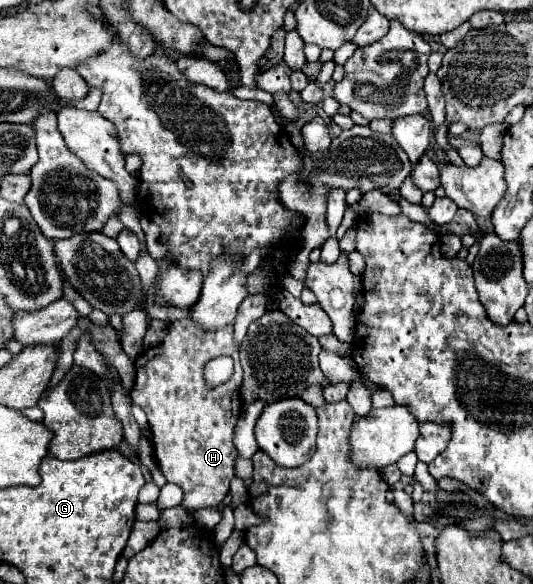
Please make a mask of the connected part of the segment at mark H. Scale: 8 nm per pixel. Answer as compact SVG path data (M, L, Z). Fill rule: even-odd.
M176 320L170 324L164 342L146 348L136 358L134 366L136 380L130 398L148 416L158 468L168 482L182 488L182 508L186 512L218 508L234 476L238 452L232 444L232 434L242 416L242 368L234 328L222 328L222 332L194 332L186 320ZM216 356L230 356L234 360L234 374L224 386L212 390L204 382L202 368Z

